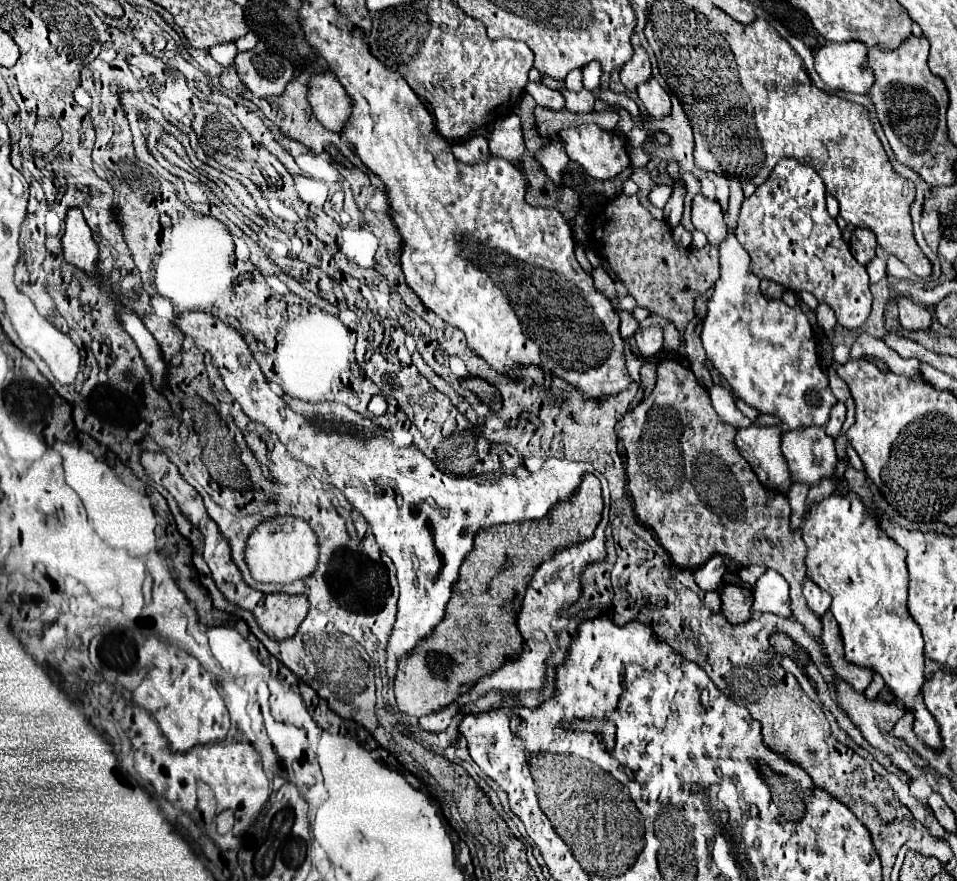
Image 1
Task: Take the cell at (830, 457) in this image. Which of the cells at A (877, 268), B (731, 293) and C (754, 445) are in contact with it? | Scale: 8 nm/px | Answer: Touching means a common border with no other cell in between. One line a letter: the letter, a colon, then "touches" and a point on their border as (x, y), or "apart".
A: apart
B: touches (806, 427)
C: touches (785, 458)

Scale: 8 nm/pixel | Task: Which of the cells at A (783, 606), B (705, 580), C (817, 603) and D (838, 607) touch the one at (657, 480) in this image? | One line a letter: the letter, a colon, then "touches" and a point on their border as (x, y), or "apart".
A: touches (787, 585)
B: touches (708, 559)
C: touches (806, 601)
D: touches (806, 551)

